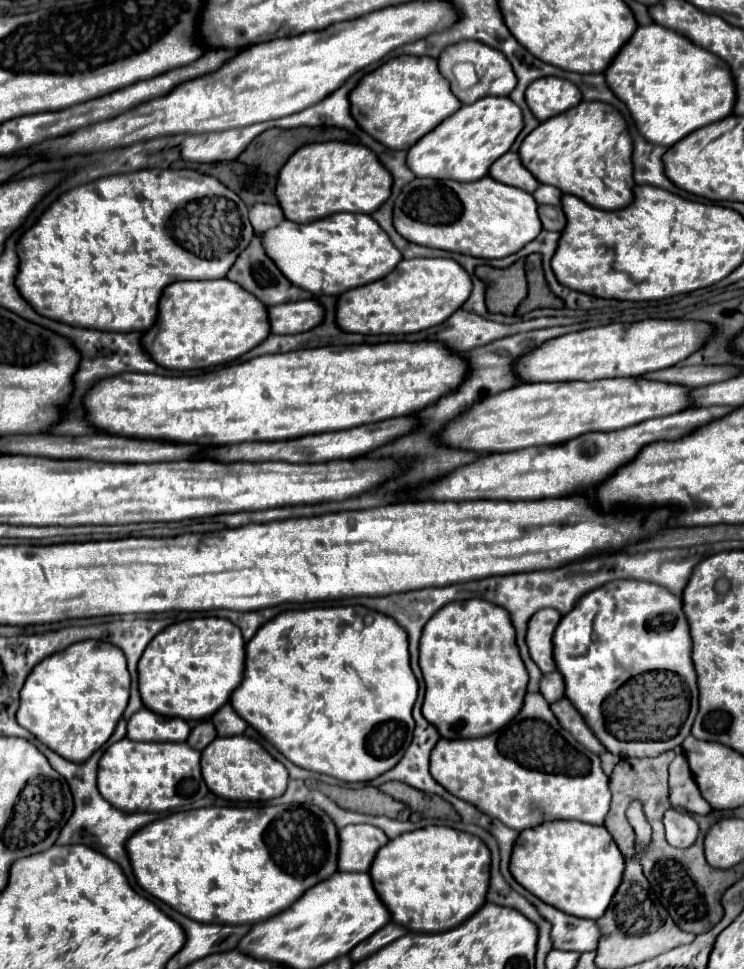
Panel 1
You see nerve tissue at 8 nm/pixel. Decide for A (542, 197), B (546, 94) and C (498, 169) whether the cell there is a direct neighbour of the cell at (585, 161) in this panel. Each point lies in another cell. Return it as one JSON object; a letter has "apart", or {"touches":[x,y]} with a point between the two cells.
{"A":{"touches":[552,186]},"B":{"touches":[561,112]},"C":{"touches":[527,168]}}

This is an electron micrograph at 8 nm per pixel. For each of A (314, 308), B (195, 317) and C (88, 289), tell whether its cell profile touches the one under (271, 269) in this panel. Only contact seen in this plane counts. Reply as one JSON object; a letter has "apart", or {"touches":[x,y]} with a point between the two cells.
{"A":{"touches":[290,301]},"B":{"touches":[248,291]},"C":{"touches":[239,254]}}

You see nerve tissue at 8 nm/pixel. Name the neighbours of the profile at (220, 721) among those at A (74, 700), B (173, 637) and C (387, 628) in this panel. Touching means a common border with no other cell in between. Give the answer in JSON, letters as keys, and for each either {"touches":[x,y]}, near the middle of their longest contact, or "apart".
{"A":"apart","B":{"touches":[219,708]},"C":{"touches":[238,713]}}

